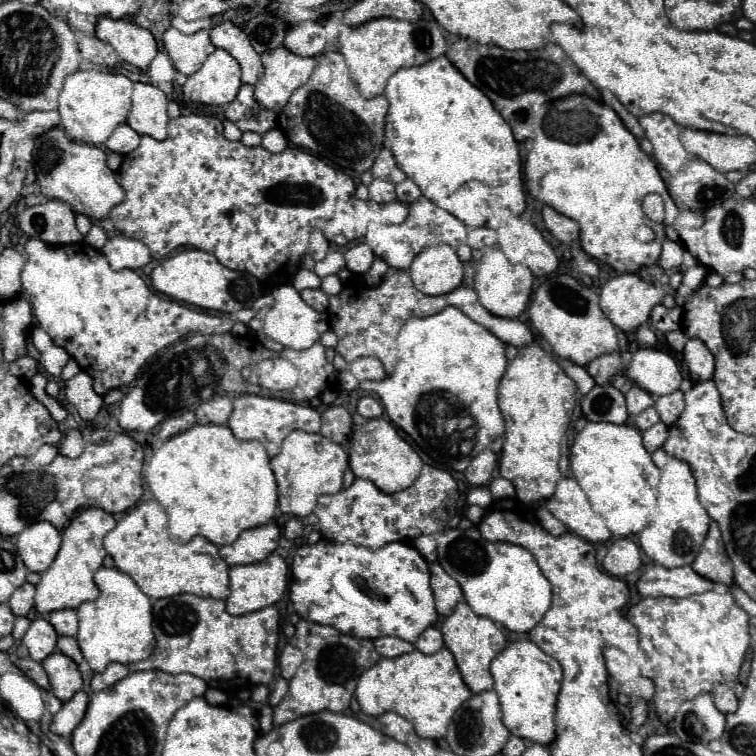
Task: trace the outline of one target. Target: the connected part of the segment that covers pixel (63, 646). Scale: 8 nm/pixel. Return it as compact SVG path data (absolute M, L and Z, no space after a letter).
M61 636L61 638L59 638L59 650L61 650L65 656L73 658L77 664L83 662L83 654L81 654L75 638L71 638L71 636Z

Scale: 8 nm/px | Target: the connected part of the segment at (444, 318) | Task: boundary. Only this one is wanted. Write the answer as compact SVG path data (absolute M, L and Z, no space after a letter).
M445 308L433 316L411 318L397 336L399 362L395 372L379 382L361 382L363 390L377 392L389 420L403 428L417 444L417 448L431 456L435 466L463 472L477 452L483 452L491 442L505 432L505 420L497 406L497 384L505 372L505 342L493 336L481 324L469 320L459 308Z

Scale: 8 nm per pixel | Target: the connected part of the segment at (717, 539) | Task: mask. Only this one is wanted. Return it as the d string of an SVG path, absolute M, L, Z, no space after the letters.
M711 522L709 534L703 542L703 548L691 568L699 574L705 576L707 580L713 580L715 584L725 584L733 586L733 564L723 548L723 538L715 522Z

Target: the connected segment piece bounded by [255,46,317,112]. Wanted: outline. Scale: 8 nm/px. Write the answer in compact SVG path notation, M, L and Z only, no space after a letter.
M275 48L261 54L265 74L255 86L255 100L273 110L281 112L293 90L303 86L317 64L315 58L303 58L287 48Z

